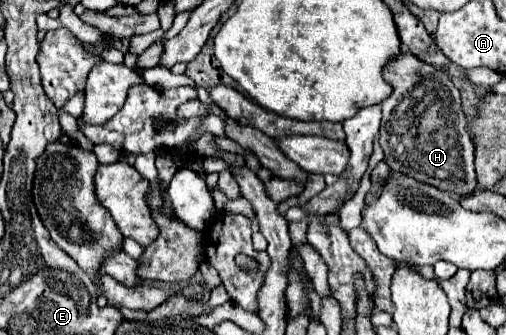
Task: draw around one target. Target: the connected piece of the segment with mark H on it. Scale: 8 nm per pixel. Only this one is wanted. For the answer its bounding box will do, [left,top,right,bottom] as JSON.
[379,50,475,196]

